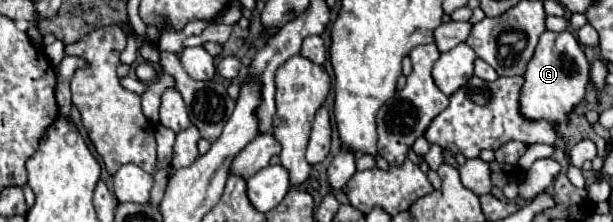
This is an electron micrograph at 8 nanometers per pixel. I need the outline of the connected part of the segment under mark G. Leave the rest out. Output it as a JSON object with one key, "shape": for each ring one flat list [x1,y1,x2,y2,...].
{"shape":[[546,30,540,36,536,52,528,62,528,70,524,74,524,86,520,96,520,112,530,120,550,120,562,124,568,120,568,114,576,104,584,100,586,84,590,80,590,64,584,56,578,40,568,32,552,32]]}

